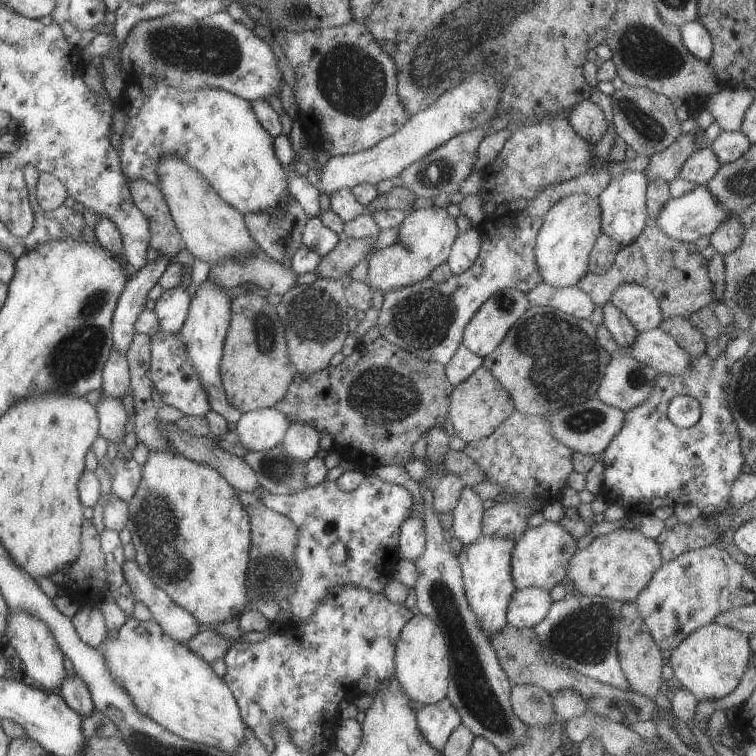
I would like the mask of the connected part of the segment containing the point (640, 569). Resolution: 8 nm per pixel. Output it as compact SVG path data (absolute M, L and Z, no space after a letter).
M617 528L611 534L589 540L583 549L571 556L563 586L568 593L575 590L582 595L594 595L615 601L635 601L637 594L647 586L651 576L662 566L659 546L654 539L645 538L639 530Z

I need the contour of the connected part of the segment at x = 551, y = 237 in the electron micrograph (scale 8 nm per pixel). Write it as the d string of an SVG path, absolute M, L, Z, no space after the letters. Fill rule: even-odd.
M587 194L562 197L543 214L533 246L535 266L543 283L553 288L571 287L588 273L588 257L597 236L601 233L600 217L597 197L592 198Z

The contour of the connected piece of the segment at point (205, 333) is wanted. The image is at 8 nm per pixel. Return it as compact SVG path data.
M206 279L196 288L195 294L190 298L190 306L186 320L177 334L179 340L183 342L189 362L199 378L199 384L203 386L207 394L210 410L219 414L227 423L236 424L241 416L241 412L227 402L223 386L221 385L221 374L219 366L222 358L222 347L230 322L230 305L228 290L215 286L211 280Z

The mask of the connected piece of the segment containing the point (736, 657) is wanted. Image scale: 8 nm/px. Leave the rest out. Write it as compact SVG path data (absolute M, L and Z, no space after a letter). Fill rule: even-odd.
M709 623L691 632L671 650L670 667L681 687L691 692L699 702L721 699L730 694L747 668L751 650L745 633L725 626Z

